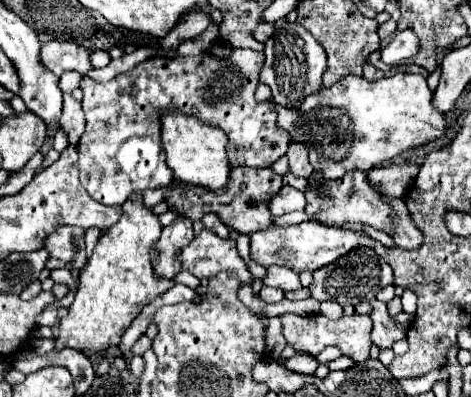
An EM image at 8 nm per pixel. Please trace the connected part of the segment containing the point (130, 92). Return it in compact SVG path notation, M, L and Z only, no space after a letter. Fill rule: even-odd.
M233 49L229 57L217 57L211 51L201 51L199 55L177 55L173 59L153 57L139 63L135 69L117 75L109 83L99 83L91 77L83 77L83 111L85 111L85 133L79 139L79 171L81 185L85 191L103 205L123 205L133 189L161 189L173 181L173 171L165 163L163 147L161 147L161 115L171 109L181 109L183 113L191 113L203 123L215 125L225 131L229 137L226 145L229 161L233 167L271 167L279 157L285 155L289 145L289 135L283 129L277 129L277 103L257 101L255 89L259 85L259 73L263 69L265 55L253 49Z

